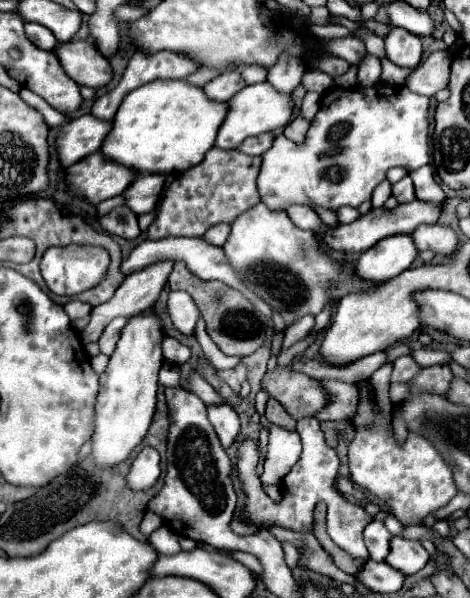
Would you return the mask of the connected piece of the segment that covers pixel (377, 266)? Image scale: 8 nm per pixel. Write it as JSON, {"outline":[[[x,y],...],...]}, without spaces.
{"outline":[[[396,234],[396,236],[388,236],[384,240],[380,240],[378,244],[374,244],[370,250],[366,250],[360,260],[356,262],[356,270],[360,272],[360,276],[368,276],[368,280],[390,280],[398,274],[402,274],[406,268],[412,266],[412,262],[418,256],[418,248],[414,244],[414,238],[410,234]]]}

